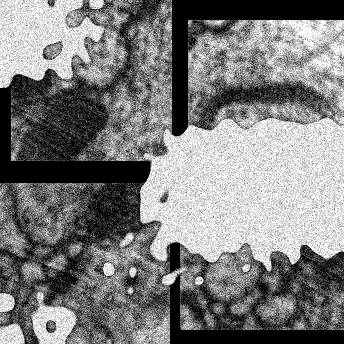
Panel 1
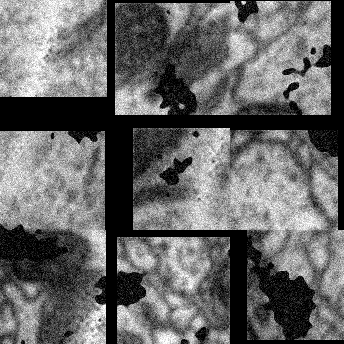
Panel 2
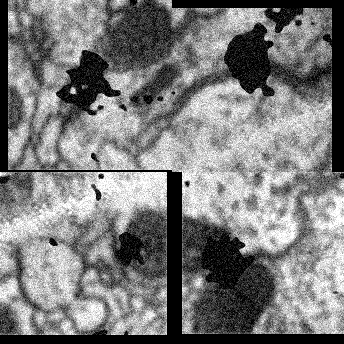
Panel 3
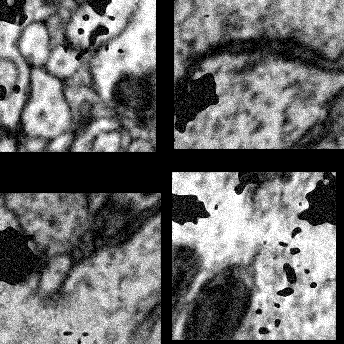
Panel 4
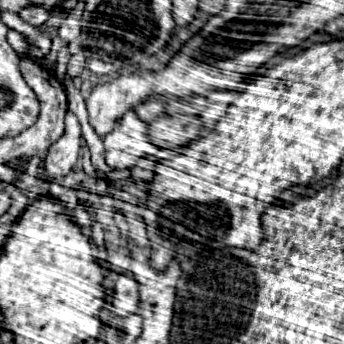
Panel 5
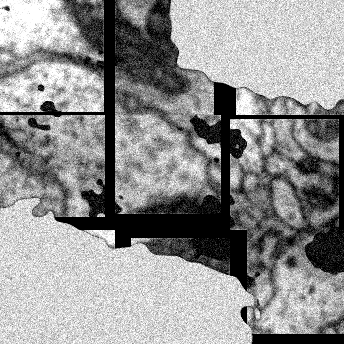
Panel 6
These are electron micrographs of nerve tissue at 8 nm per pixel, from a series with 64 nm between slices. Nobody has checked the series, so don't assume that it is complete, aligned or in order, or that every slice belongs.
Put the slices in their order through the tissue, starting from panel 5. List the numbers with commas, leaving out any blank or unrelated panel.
5, 2, 6, 3, 1, 4

